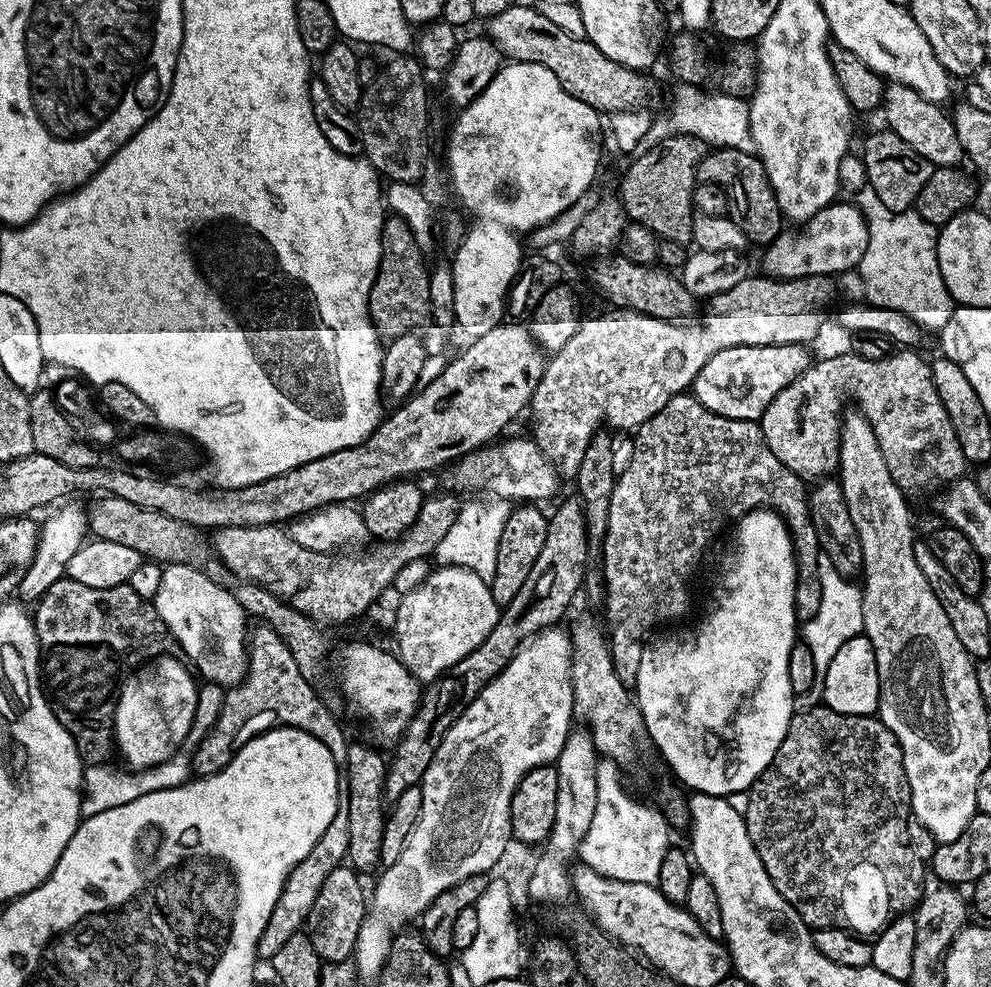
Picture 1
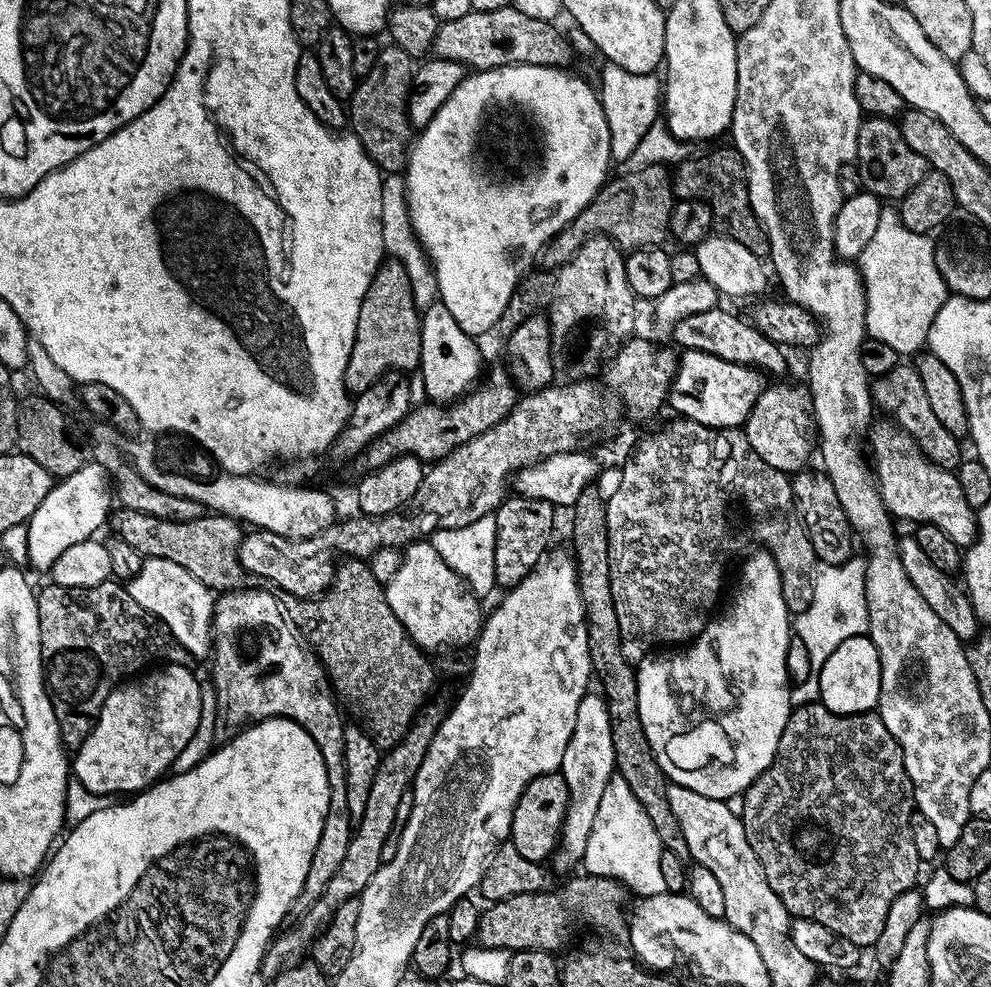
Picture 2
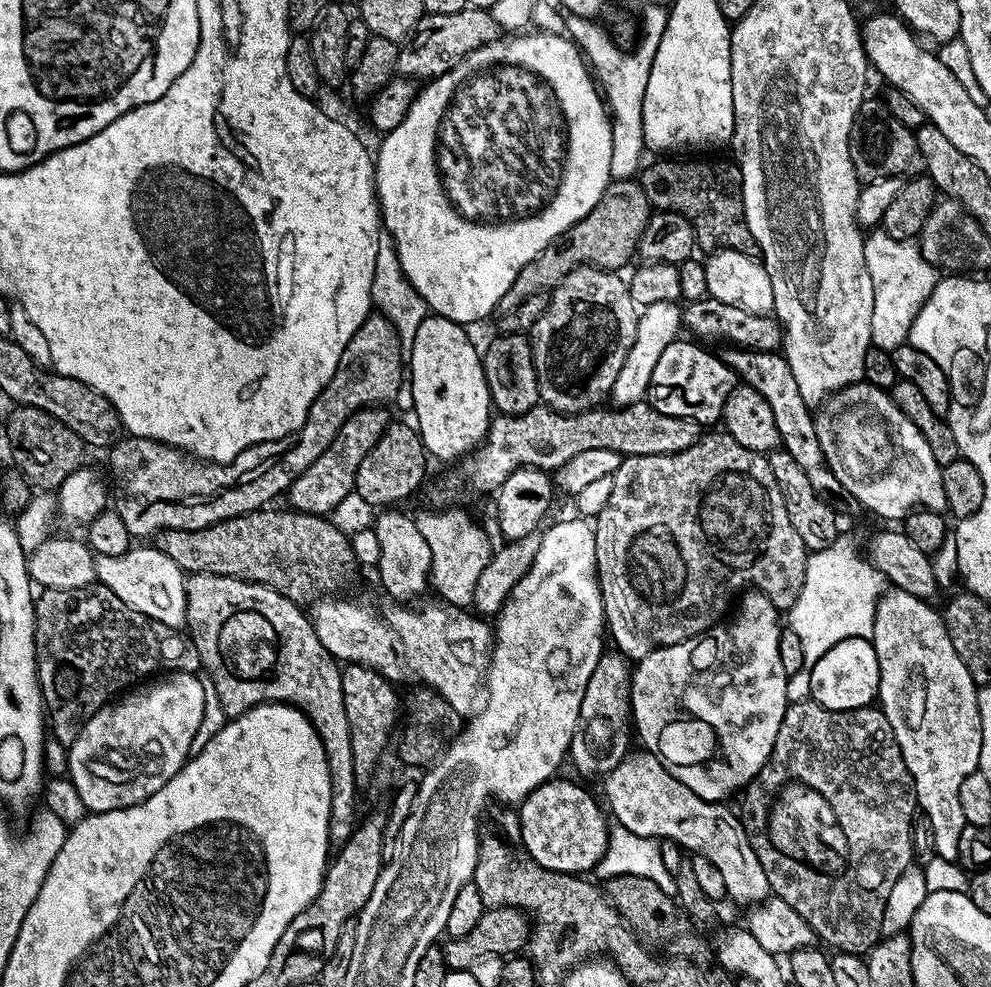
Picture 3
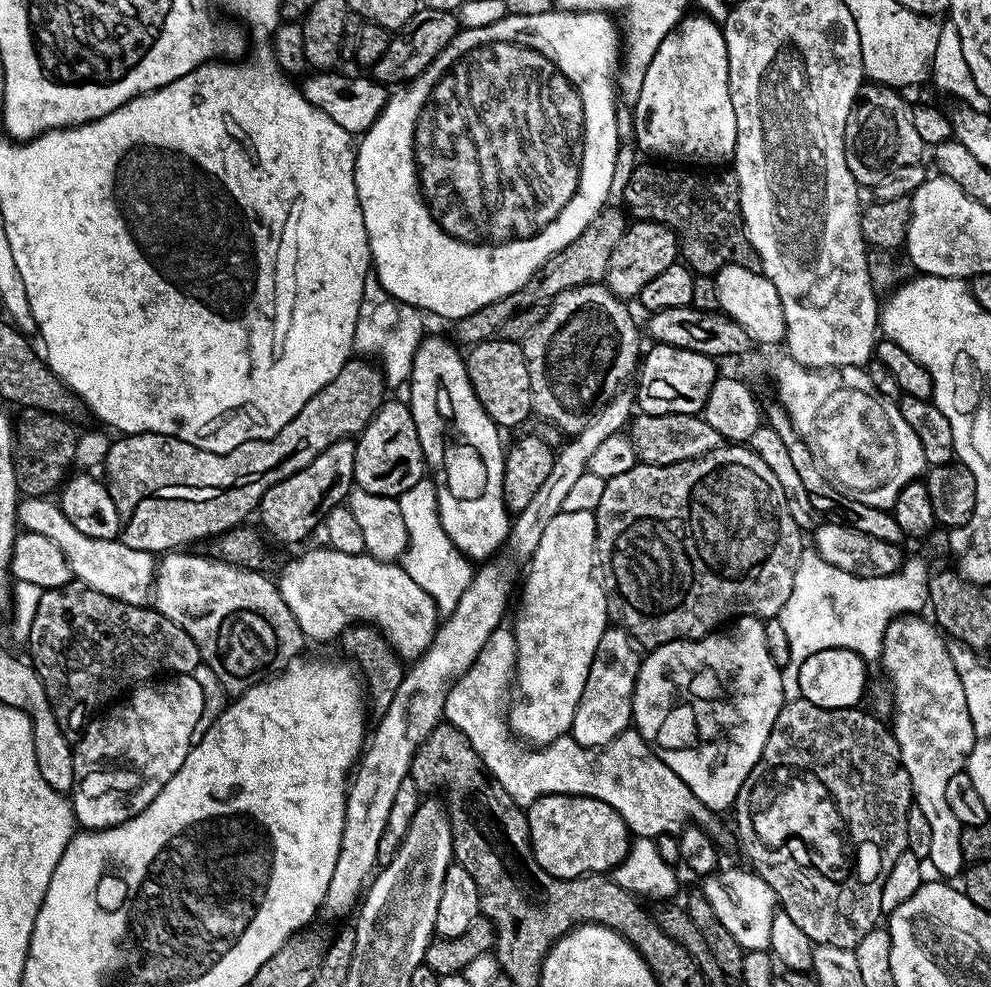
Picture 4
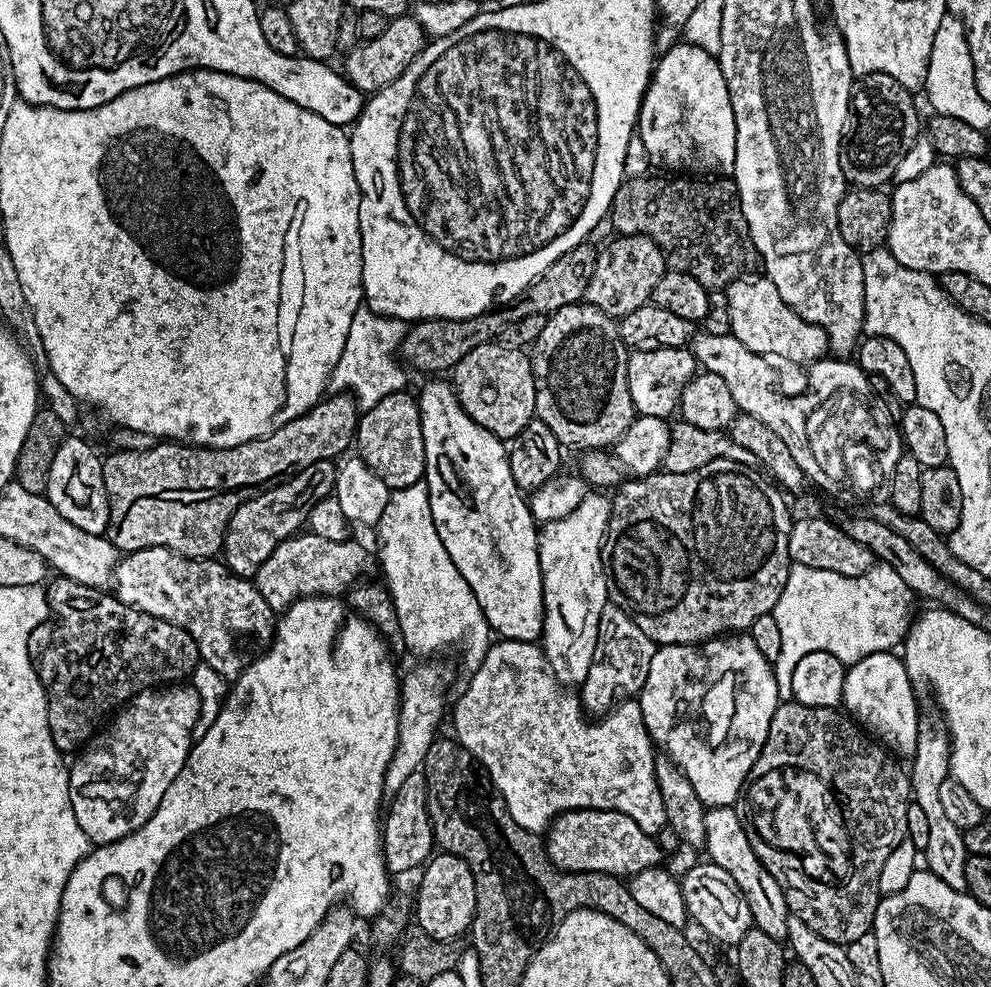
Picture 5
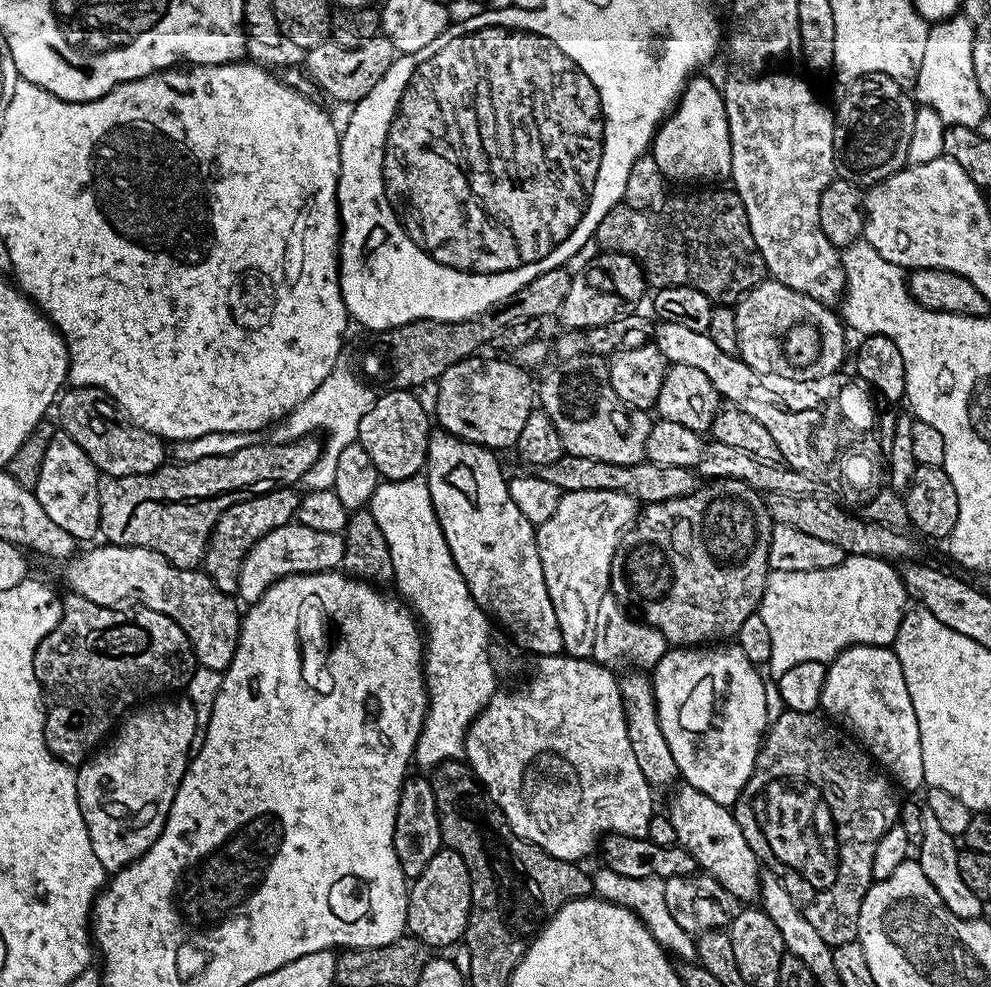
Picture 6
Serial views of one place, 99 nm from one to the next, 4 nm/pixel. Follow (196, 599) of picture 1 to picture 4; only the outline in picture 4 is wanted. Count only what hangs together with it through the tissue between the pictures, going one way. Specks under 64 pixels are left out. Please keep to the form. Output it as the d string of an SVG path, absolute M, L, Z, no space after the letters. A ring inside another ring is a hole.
M29 496L21 499L16 506L16 519L27 531L43 534L50 542L58 542L58 550L66 554L66 562L70 562L72 575L79 583L127 604L144 606L149 603L156 579L157 561L153 553L134 550L121 544L119 539L95 540L86 538L86 534L78 534L78 529L70 526L70 518L62 514L59 503L52 498Z

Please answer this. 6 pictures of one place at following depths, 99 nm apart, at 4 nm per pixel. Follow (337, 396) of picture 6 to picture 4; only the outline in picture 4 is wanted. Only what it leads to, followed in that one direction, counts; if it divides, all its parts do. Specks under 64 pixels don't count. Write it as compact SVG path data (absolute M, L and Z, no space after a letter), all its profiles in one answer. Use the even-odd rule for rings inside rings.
M374 272L368 274L363 284L358 320L355 322L353 349L361 355L374 356L372 358L379 362L387 387L403 387L411 379L413 356L426 332L424 319L426 318L421 309L395 299L381 286Z

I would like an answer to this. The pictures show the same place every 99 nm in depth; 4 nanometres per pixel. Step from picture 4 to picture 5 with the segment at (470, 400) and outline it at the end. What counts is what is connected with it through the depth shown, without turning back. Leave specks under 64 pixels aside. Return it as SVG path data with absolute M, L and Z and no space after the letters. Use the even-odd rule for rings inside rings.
M432 378L418 392L422 442L424 443L424 480L428 483L428 501L434 530L450 554L450 562L458 566L458 574L466 578L489 629L501 640L536 642L544 635L544 587L540 573L540 541L538 525L528 508L525 493L510 474L505 441L490 430L478 426L462 410L456 389L444 378Z

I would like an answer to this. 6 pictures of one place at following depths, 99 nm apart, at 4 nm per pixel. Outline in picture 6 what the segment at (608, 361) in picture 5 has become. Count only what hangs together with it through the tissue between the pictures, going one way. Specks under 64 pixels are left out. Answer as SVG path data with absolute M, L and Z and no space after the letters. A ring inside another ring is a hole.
M585 355L577 359L574 365L576 368L560 368L550 373L538 384L539 407L548 415L550 422L554 422L554 430L558 430L558 438L562 438L565 453L578 454L578 458L594 458L598 462L641 463L646 456L644 446L650 438L653 417L647 411L629 408L622 402L622 398L618 398L618 394L614 394L612 385L608 383L608 365L603 359Z

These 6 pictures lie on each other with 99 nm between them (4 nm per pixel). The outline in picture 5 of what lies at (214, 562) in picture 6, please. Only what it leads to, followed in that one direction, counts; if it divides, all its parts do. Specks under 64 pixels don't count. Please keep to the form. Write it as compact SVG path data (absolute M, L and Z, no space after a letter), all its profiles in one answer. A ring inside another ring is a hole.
M331 460L314 462L314 466L306 466L301 472L295 472L289 480L283 480L281 484L238 505L224 531L222 562L225 566L235 576L255 577L262 562L274 554L280 541L297 535L307 525L308 515L314 506L335 493L336 470L337 465Z

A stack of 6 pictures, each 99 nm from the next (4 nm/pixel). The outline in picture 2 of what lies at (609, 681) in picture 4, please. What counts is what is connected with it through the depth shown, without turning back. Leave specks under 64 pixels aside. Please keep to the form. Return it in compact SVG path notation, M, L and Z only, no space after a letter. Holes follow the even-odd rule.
M599 691L585 692L582 702L578 702L574 730L570 734L570 742L566 742L566 754L562 754L558 770L564 775L568 787L568 809L564 815L564 825L560 828L560 842L550 864L553 869L556 867L560 872L571 873L571 868L575 864L577 867L584 859L586 842L590 842L590 834L594 830L594 817L598 814L602 794L606 794L606 786L616 772L614 738L610 738L610 714Z

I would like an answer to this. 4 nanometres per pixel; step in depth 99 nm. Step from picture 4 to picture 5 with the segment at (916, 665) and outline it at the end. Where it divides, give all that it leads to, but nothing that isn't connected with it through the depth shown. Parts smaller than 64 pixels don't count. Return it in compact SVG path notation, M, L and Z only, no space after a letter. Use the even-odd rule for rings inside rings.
M921 727L920 736L916 739L916 751L910 757L910 779L912 782L912 795L914 802L922 806L922 814L926 814L930 822L930 842L926 849L928 855L927 871L932 872L946 886L950 886L959 892L966 889L966 878L964 867L968 861L969 854L964 849L964 833L946 814L942 811L942 801L938 799L938 786L942 786L944 779L950 775L950 740L943 731L936 728Z

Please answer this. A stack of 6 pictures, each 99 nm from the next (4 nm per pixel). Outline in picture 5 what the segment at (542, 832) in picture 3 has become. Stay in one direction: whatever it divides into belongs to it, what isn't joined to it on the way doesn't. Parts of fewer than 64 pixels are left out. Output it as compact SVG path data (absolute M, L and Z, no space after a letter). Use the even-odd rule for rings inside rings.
M605 808L560 813L546 829L546 855L562 872L601 872L621 878L633 878L647 868L657 867L662 859L655 836L646 834L625 812Z

